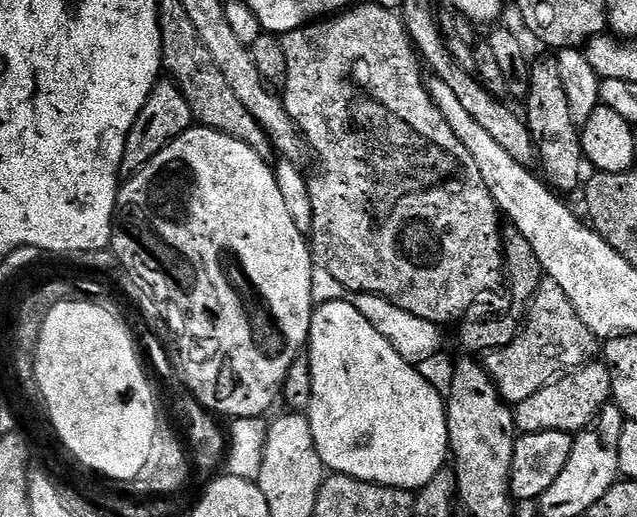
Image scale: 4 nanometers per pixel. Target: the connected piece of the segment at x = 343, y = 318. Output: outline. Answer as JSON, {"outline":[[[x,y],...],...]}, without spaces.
{"outline":[[[345,298],[315,306],[310,322],[310,421],[315,447],[331,472],[417,492],[447,466],[450,434],[446,420],[447,400],[393,347]]]}

